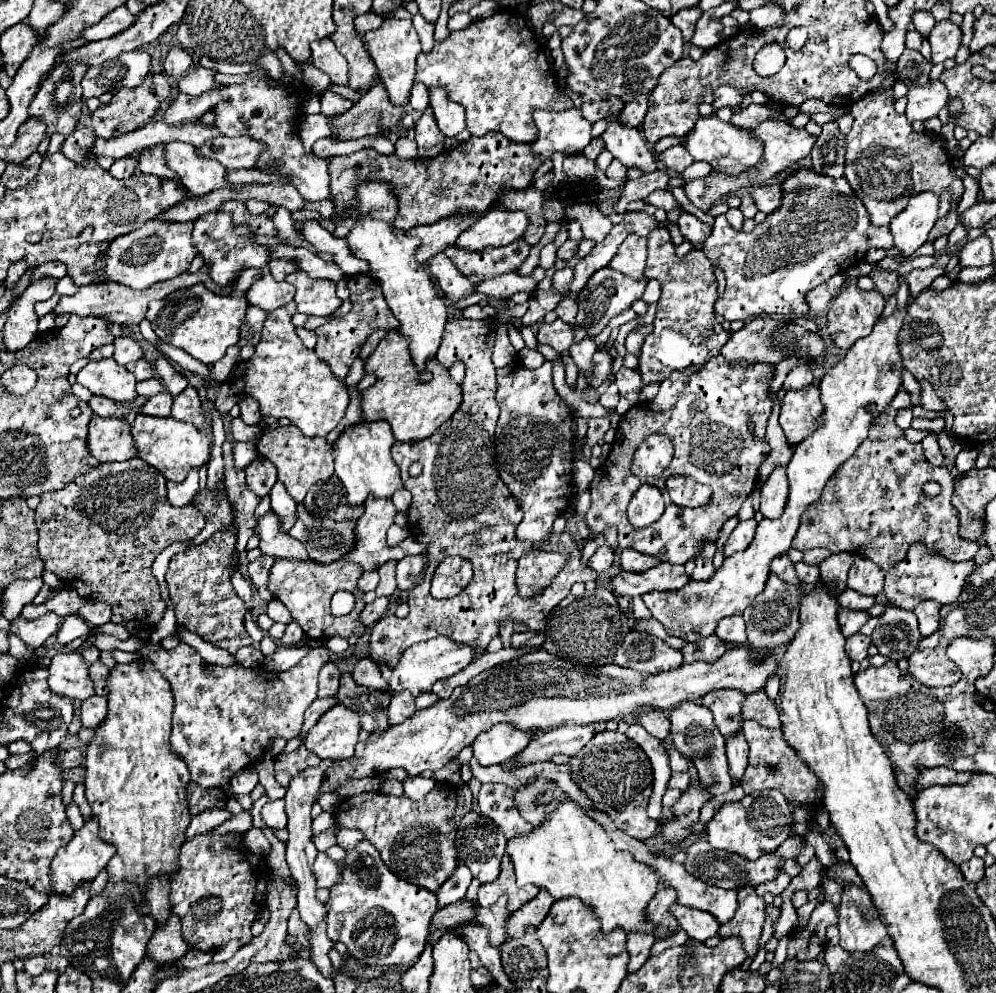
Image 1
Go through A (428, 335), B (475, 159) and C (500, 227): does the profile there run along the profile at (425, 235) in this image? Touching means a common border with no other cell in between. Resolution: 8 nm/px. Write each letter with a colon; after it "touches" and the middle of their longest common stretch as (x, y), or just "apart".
A: touches (416, 248)
B: touches (441, 219)
C: touches (466, 228)

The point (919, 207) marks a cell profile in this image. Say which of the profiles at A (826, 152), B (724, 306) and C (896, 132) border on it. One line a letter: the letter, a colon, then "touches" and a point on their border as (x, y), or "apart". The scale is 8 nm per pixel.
A: apart
B: touches (891, 235)
C: touches (909, 199)

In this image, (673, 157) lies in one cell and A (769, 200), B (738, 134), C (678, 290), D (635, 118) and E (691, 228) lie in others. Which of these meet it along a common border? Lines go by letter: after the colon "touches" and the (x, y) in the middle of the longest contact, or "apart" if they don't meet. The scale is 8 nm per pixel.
A: apart
B: touches (688, 151)
C: apart
D: apart
E: apart

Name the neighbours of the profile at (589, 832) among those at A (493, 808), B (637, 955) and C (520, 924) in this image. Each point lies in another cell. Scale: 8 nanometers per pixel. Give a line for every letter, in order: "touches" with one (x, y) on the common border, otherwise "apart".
A: touches (521, 834)
B: touches (643, 932)
C: touches (549, 893)

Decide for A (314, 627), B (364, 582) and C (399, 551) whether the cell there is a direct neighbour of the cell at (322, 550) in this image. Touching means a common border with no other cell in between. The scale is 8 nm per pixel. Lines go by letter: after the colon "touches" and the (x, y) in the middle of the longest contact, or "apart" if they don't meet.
A: touches (323, 564)
B: apart
C: touches (353, 541)

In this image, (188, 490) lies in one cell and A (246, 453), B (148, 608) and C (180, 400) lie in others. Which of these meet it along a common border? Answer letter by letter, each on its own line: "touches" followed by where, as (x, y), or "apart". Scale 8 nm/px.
A: apart
B: touches (169, 502)
C: apart

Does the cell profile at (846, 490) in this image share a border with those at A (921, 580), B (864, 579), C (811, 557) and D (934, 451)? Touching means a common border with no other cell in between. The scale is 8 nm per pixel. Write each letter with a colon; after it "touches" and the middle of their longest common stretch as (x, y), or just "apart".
A: touches (930, 549)
B: touches (873, 562)
C: touches (819, 547)
D: touches (926, 458)

